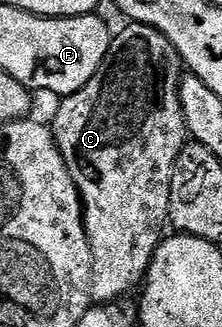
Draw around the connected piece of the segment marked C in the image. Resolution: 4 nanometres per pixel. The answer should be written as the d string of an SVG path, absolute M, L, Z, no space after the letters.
M128 23L125 26L121 33L117 32L113 36L110 51L106 55L102 67L98 67L94 79L90 79L90 83L86 83L86 87L82 87L78 92L63 98L59 102L60 106L56 109L56 118L50 121L52 134L58 143L58 151L64 156L64 162L68 165L70 175L80 192L80 201L84 205L84 226L86 227L86 235L90 239L90 251L92 252L92 295L100 303L116 303L124 299L120 297L126 296L127 293L134 292L133 294L135 294L147 278L154 251L164 240L166 230L170 225L168 220L170 183L174 179L174 167L178 155L184 149L186 138L189 136L188 124L184 121L184 112L180 102L182 62L174 43L170 43L170 39L166 39L166 35L162 35L157 29L149 25Z

